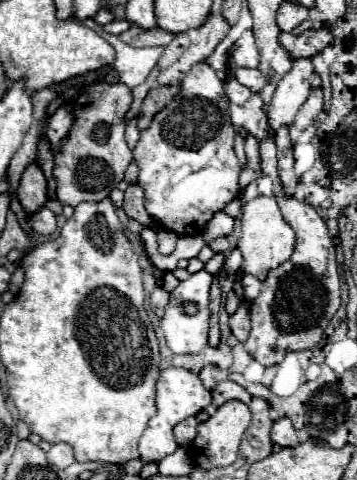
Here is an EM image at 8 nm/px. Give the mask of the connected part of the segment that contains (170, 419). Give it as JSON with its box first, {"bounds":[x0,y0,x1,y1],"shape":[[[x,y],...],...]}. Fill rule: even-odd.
{"bounds":[139,368,211,464],"shape":[[[167,368],[159,374],[157,380],[157,414],[147,422],[147,428],[139,442],[139,458],[143,464],[159,462],[163,456],[173,454],[177,450],[177,442],[173,442],[173,428],[177,422],[185,420],[187,416],[199,414],[203,408],[209,408],[211,392],[205,390],[203,382],[197,374],[183,370],[183,368]]]}

